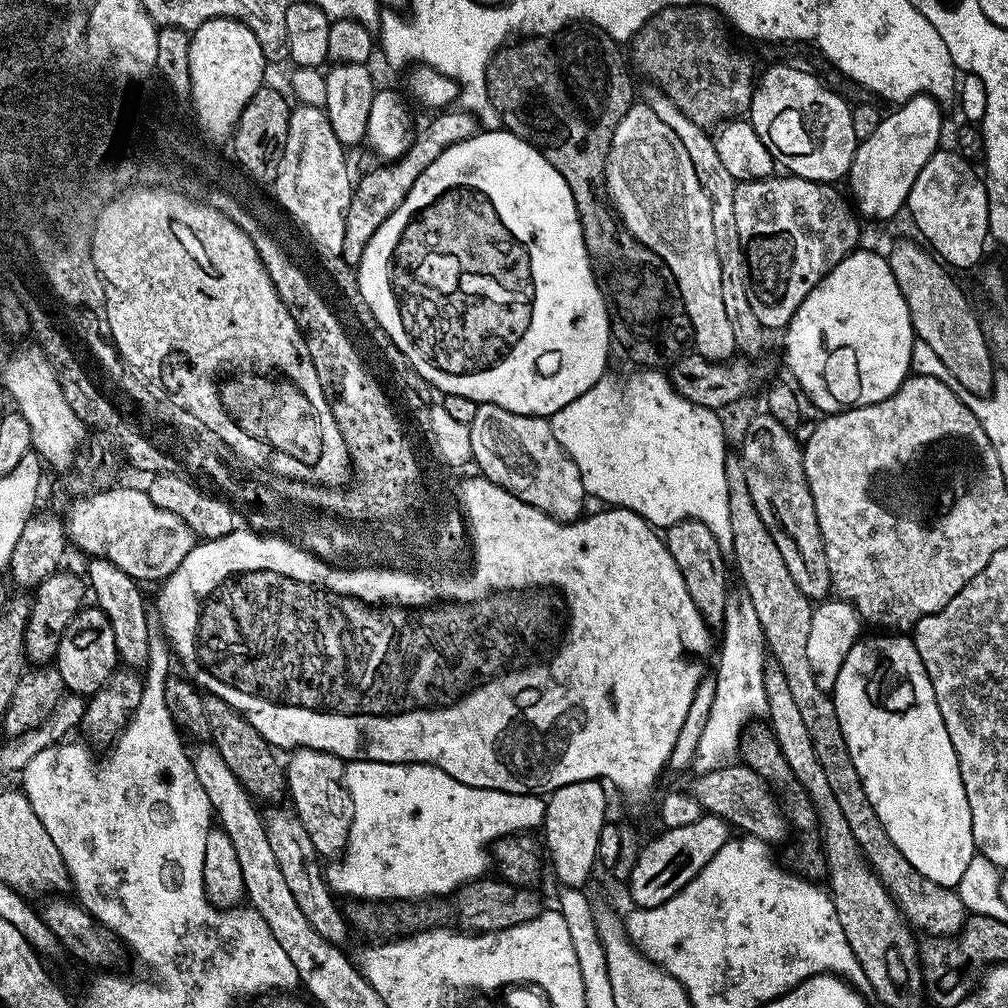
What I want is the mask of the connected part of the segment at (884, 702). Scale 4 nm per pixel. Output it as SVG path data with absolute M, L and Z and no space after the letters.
M880 634L884 636L868 636L857 640L856 645L846 654L846 662L842 662L842 670L838 670L836 684L832 687L831 698L838 710L838 726L842 726L842 734L846 738L846 746L850 750L850 758L854 758L854 770L858 770L858 778L862 778L862 786L866 790L866 798L870 806L874 806L874 814L878 814L878 822L890 834L890 842L902 850L906 862L918 870L930 882L938 882L947 888L956 888L962 874L966 874L966 866L970 866L976 852L976 843L972 837L970 822L970 802L966 802L966 786L962 786L962 774L958 770L958 754L954 754L954 742L950 742L950 733L946 730L946 722L942 722L942 710L938 710L938 698L934 698L934 686L930 686L930 678L926 674L926 666L914 646L911 635Z

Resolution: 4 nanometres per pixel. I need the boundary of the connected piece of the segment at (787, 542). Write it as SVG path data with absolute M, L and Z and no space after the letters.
M762 414L745 426L738 455L746 474L746 486L750 486L750 498L754 498L758 514L762 514L766 530L770 530L786 562L786 570L790 570L790 578L794 578L798 590L808 600L829 599L833 591L830 566L826 562L822 530L818 530L818 518L814 514L814 498L806 482L803 447L777 418Z

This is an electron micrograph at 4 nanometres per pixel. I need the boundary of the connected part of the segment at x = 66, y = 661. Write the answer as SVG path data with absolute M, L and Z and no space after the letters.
M99 606L81 607L76 617L66 626L62 642L58 642L54 666L62 674L62 682L69 693L89 698L102 690L118 668L114 646L114 630L110 630L110 618Z

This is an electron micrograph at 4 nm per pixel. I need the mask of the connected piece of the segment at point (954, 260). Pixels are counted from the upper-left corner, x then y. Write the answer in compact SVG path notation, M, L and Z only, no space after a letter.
M956 150L945 152L936 151L929 161L926 162L922 170L918 173L918 178L914 181L914 186L910 187L910 192L906 205L906 212L912 215L912 220L916 223L916 228L921 232L923 243L945 265L956 268L972 268L984 256L984 243L989 243L988 219L990 210L988 209L988 199L986 198L987 183L975 172L973 165L965 160Z

